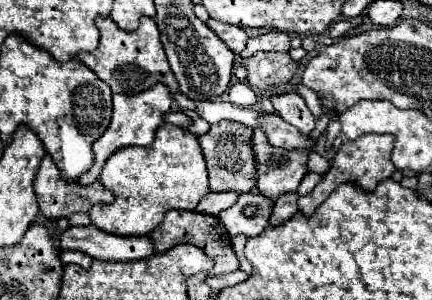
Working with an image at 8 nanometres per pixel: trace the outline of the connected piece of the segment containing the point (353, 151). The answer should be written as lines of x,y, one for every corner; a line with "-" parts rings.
335,121
329,123
327,133
341,137
341,147
339,147
339,151
335,153
335,157
333,157
333,161
331,161
331,169
329,169
327,175
321,179
321,183
319,183
309,195
299,197
297,205
299,205
299,209
301,209
305,215
313,215
315,209
317,209
341,183
355,181
355,183
359,183
363,189
373,191
375,185
377,185
381,179
391,177
391,173
395,171
395,165
391,163
391,151
393,151
395,139
391,139
391,135
363,135
363,137
351,141
351,139
347,139
347,137
343,135
343,131
337,127

